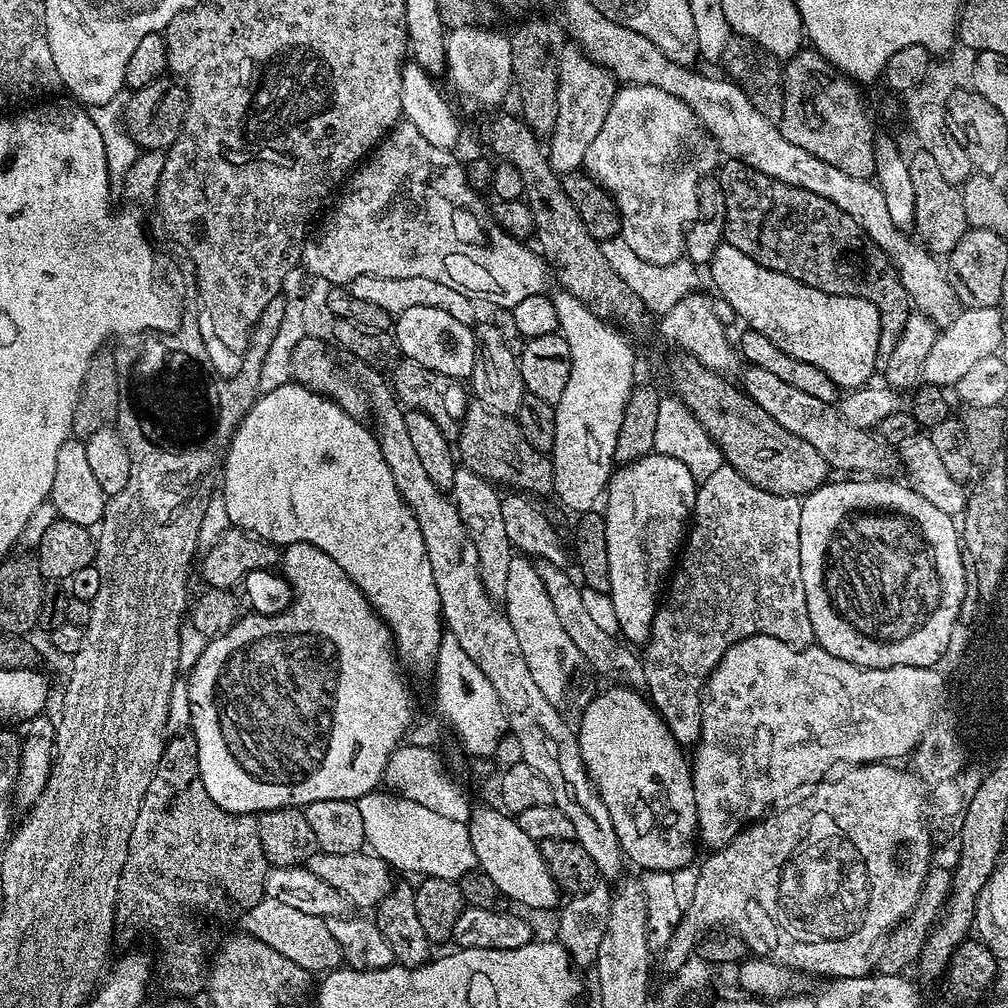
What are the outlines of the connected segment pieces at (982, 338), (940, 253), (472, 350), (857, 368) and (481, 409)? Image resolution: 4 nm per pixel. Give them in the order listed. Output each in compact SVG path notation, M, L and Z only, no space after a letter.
M998 306L961 309L954 322L937 333L923 363L923 381L943 388L953 387L979 359L997 355L1004 338L1004 320Z
M916 150L913 156L907 157L907 162L910 183L914 186L915 235L929 252L940 258L947 257L948 253L954 250L954 246L958 246L962 234L966 234L969 229L966 222L966 210L962 207L960 189L957 185L946 182L946 178L943 177L929 152Z
M414 306L395 317L394 335L403 359L438 370L438 374L453 376L455 380L471 377L478 351L475 331L469 325L458 322L458 318L446 314L446 310L437 310L434 306Z
M727 242L714 250L706 271L712 275L712 284L720 291L721 298L745 320L749 329L764 334L791 358L824 371L837 389L862 388L873 379L875 372L877 375L880 315L874 302L824 293L754 262L738 246Z
M479 402L468 405L464 415L464 425L460 431L458 452L462 457L463 467L478 473L486 480L491 480L498 486L513 484L517 488L515 490L517 493L531 494L536 498L552 492L554 470L551 459L534 446L530 446L530 442L526 442L515 419L499 416Z

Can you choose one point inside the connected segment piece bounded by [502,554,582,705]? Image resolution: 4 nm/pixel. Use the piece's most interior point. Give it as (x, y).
(552, 658)

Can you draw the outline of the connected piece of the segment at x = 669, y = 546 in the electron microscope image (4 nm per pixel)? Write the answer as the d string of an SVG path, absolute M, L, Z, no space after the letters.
M657 454L644 456L640 460L635 460L632 464L617 467L612 473L612 479L608 482L606 503L603 505L602 511L604 513L604 521L606 522L606 554L610 554L610 599L612 599L612 612L616 615L616 624L620 627L621 633L619 632L619 635L621 637L624 635L629 640L625 640L629 645L643 646L647 644L650 638L652 620L655 618L657 607L662 600L662 589L665 587L666 577L673 571L674 561L677 559L678 553L681 551L682 545L686 540L686 525L689 523L696 506L697 487L698 483L682 462L672 457L664 457Z

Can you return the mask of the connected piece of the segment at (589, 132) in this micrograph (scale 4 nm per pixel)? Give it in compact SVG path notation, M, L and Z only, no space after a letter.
M565 43L559 61L560 69L556 75L556 125L547 141L546 155L552 169L557 174L563 174L577 171L583 165L586 150L590 150L590 142L594 142L598 130L602 130L602 122L606 122L606 114L610 114L618 81L601 64L585 56L575 43Z

